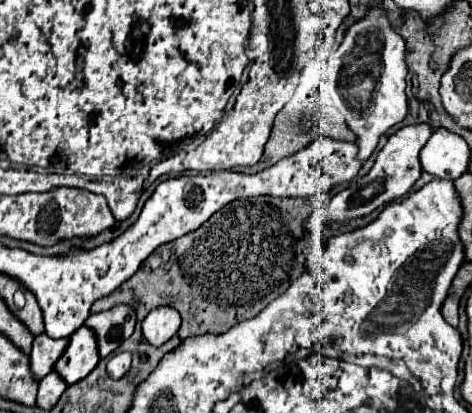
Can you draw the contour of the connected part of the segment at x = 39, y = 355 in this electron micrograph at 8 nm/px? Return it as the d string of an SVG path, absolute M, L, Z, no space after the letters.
M37 335L33 339L29 367L35 381L43 379L53 369L55 361L59 359L59 355L63 355L65 347L67 347L67 339L47 339L47 335Z

